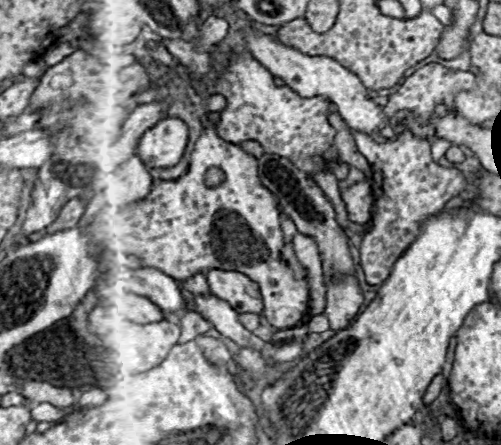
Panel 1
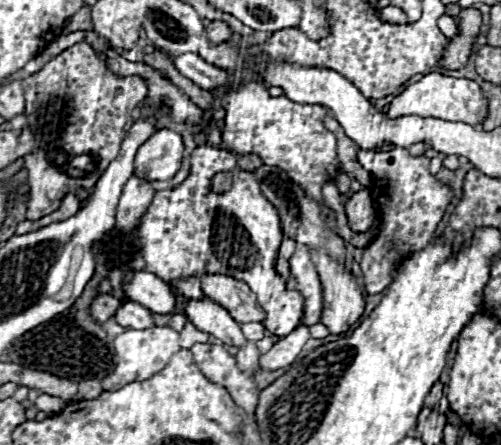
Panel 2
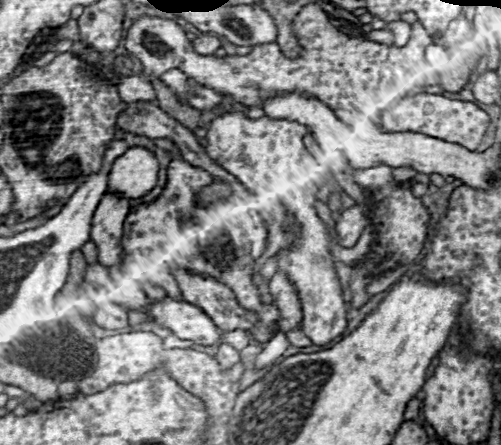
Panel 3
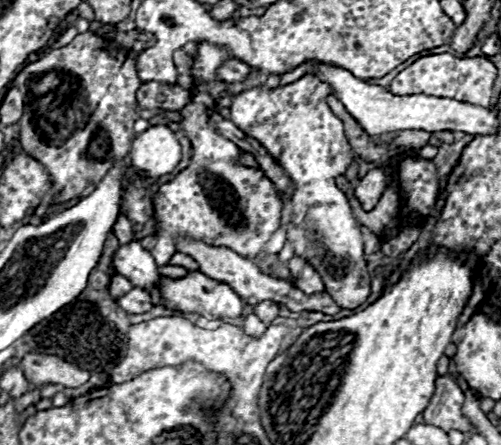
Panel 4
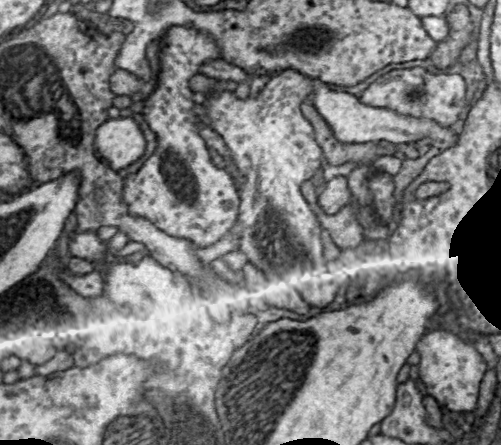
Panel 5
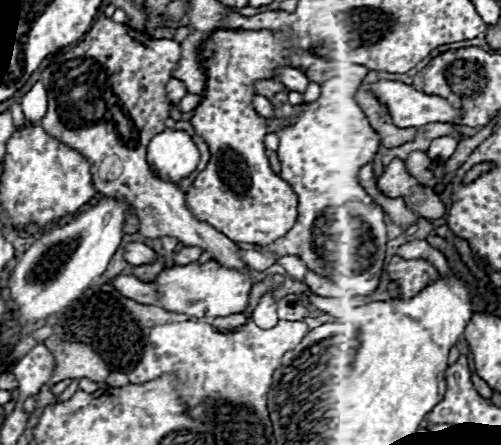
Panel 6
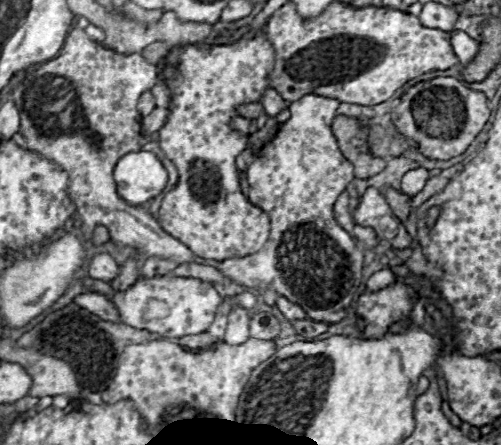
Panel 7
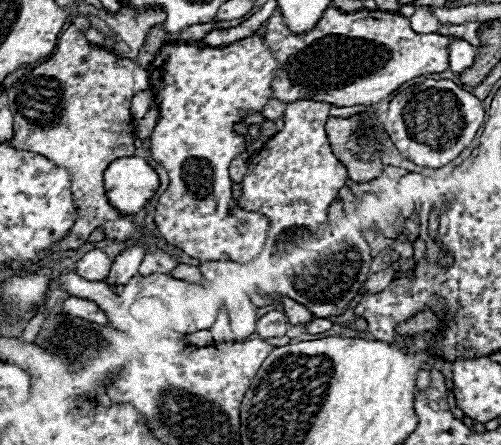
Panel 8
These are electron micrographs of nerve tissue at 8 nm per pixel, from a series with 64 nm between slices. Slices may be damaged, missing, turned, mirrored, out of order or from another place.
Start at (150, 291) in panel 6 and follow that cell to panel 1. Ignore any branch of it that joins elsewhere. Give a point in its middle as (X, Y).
(138, 309)

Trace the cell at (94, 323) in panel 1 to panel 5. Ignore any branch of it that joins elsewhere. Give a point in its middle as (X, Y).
(77, 266)

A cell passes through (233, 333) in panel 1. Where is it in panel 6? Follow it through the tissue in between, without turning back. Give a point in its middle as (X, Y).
(209, 290)

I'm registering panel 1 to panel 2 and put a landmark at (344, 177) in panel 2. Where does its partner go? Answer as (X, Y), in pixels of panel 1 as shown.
(344, 169)

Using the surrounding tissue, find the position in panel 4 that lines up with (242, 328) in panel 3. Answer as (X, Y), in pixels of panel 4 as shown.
(269, 301)

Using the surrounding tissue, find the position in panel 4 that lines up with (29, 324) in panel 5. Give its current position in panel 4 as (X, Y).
(76, 339)

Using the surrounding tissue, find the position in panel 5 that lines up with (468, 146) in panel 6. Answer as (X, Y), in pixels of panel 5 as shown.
(412, 165)

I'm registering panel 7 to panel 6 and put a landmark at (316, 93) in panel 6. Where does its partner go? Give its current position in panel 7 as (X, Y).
(286, 111)

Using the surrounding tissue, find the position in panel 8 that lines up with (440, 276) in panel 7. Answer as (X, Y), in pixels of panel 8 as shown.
(446, 273)

